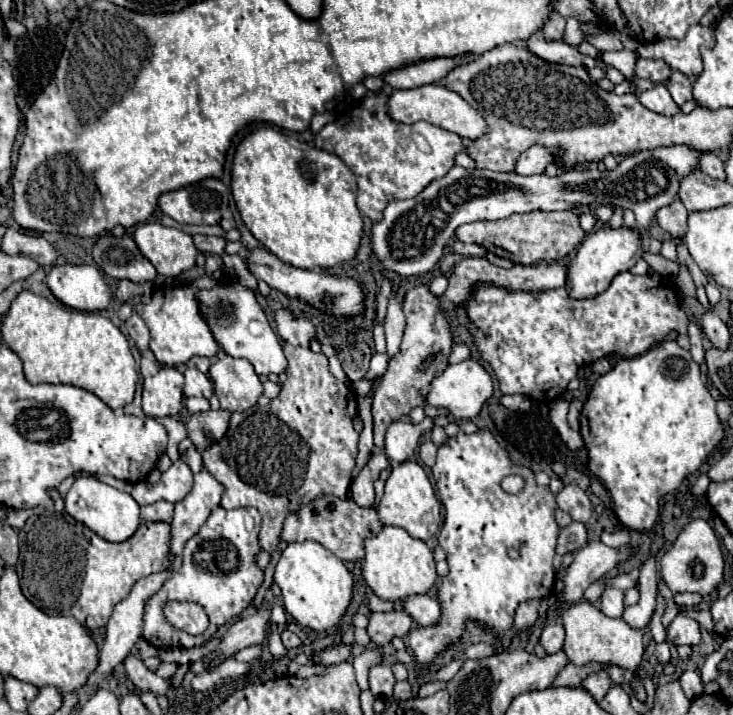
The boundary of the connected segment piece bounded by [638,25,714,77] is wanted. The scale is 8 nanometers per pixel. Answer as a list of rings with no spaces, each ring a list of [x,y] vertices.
[[[692,25],[684,39],[662,39],[656,43],[646,43],[638,47],[640,57],[644,59],[662,59],[672,69],[684,75],[700,75],[702,59],[700,47],[714,47],[714,31],[704,25]]]

